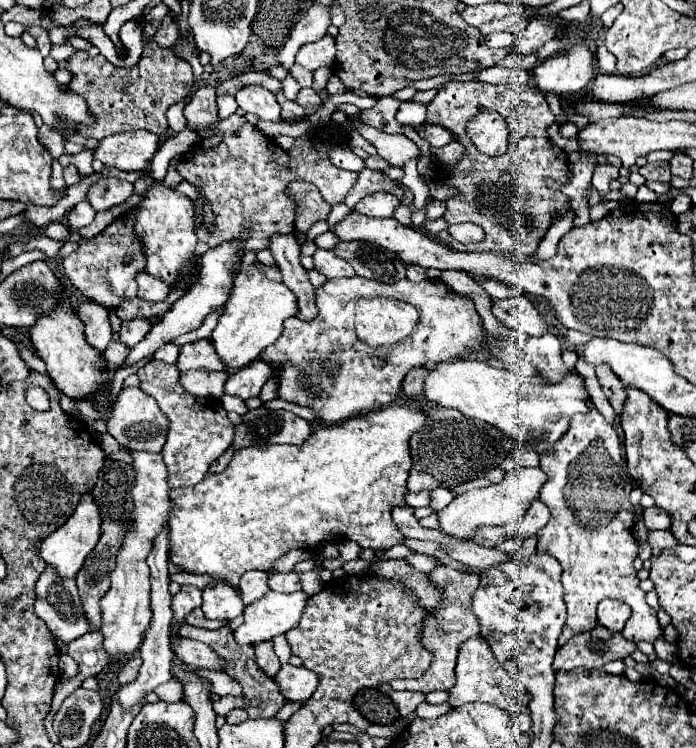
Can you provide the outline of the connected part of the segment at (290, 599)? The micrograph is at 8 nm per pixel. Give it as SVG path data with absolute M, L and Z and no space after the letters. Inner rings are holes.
M302 590L292 594L268 592L244 608L244 624L234 630L236 642L254 646L296 628L308 598L310 596Z

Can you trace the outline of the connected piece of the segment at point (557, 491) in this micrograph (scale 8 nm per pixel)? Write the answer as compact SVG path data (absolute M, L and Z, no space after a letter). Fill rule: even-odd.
M590 412L590 416L574 418L568 432L554 444L554 450L540 456L540 468L548 476L540 500L550 508L552 518L538 532L538 550L552 554L560 562L564 570L564 600L568 606L560 646L574 634L596 626L596 606L604 598L618 598L632 609L622 631L628 640L648 640L654 644L664 634L656 612L646 604L646 592L640 590L640 580L632 566L632 560L638 556L638 544L632 534L632 480L620 454L622 448L616 430L602 420L600 412Z

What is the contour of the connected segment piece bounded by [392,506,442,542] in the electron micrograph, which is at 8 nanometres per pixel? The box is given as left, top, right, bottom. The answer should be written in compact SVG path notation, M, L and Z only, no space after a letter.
M402 506L402 508L394 508L392 510L392 520L398 526L398 530L406 536L406 538L418 538L418 540L438 540L442 538L442 534L438 530L426 530L418 524L418 520L412 514L410 506Z

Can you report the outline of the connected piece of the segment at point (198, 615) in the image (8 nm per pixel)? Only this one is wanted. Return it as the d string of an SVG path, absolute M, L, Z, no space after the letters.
M196 608L194 612L190 612L186 616L186 622L192 626L200 626L200 628L220 628L220 626L228 626L228 620L206 620L206 616L202 614L200 608Z

